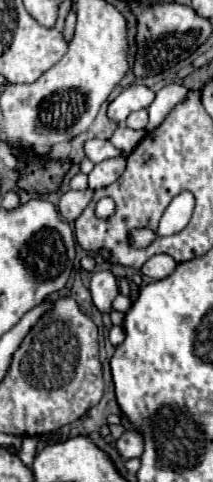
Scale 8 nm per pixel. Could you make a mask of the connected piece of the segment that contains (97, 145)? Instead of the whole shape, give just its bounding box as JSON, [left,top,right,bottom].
[85,139,121,163]

